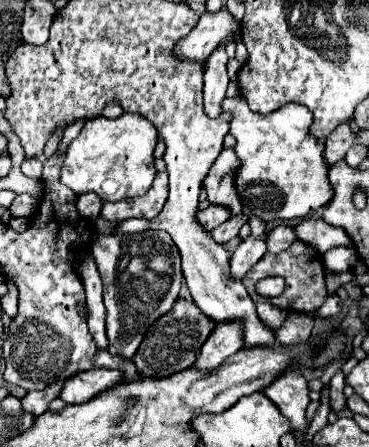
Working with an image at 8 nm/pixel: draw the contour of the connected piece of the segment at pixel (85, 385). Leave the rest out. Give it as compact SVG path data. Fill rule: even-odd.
M106 368L82 372L64 382L60 398L66 404L84 404L98 396L100 392L114 386L114 380L118 380L118 372L110 372Z

